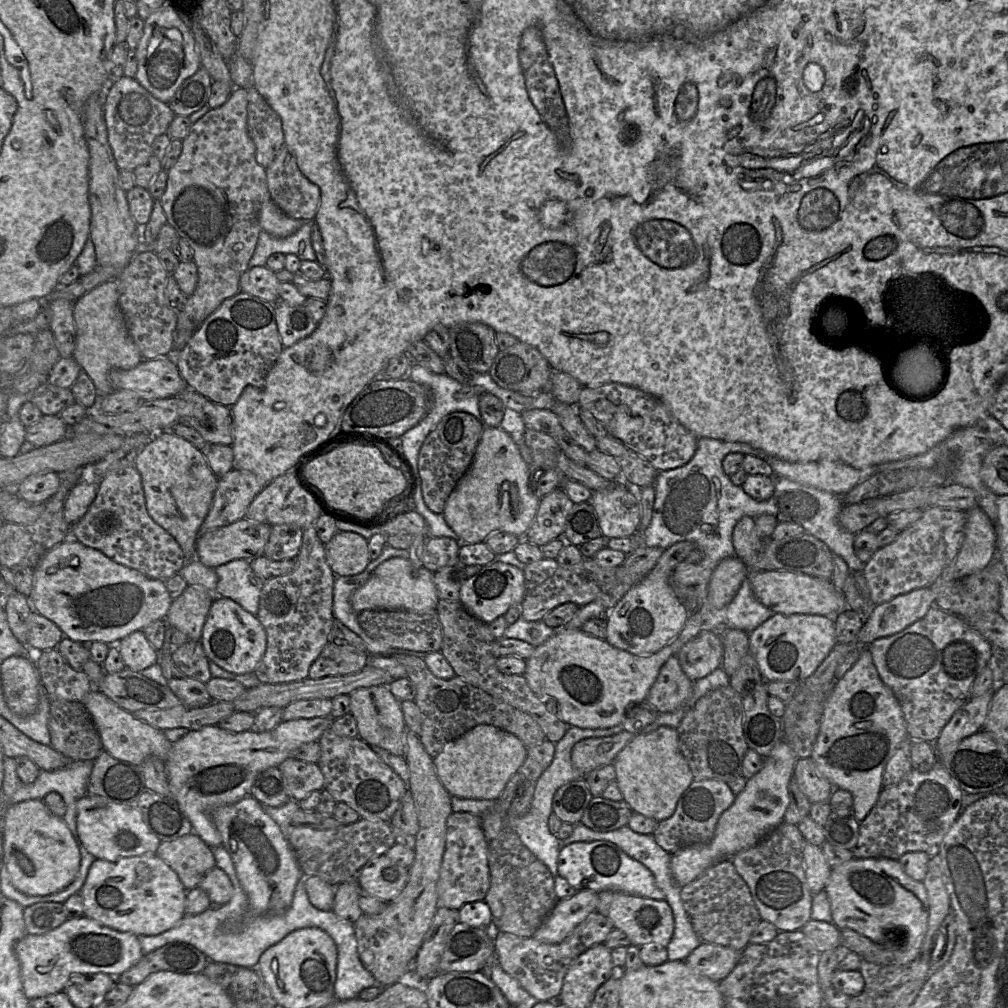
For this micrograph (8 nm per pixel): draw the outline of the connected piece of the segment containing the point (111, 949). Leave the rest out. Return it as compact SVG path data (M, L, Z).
M85 916L68 918L59 927L42 935L27 933L17 942L15 953L20 964L23 991L28 1000L64 991L69 980L77 975L105 973L117 978L144 956L138 936L113 930Z

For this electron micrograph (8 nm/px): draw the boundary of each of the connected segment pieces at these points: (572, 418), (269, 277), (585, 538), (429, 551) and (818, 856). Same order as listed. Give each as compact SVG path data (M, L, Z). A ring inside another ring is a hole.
M557 401L552 412L558 416L561 426L576 444L581 446L587 453L597 449L596 439L590 434L581 421L576 405Z
M266 266L248 268L240 278L240 292L245 292L263 299L269 303L275 303L279 299L280 281L275 272Z
M590 502L574 505L567 519L564 536L566 543L577 547L602 536L595 509Z
M429 537L423 554L423 567L435 573L447 566L456 564L460 547L449 537Z
M805 842L803 856L807 885L812 896L814 896L825 889L831 868L819 846Z

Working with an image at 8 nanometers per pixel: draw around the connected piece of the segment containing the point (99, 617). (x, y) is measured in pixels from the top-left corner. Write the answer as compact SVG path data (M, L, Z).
M68 538L49 550L34 568L29 601L34 611L55 623L65 637L89 645L101 641L115 645L152 622L165 619L172 603L165 581L152 579L141 571L115 562L99 550Z

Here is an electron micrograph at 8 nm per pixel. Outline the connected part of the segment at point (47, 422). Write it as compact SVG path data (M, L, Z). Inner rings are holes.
M42 415L40 420L30 427L26 427L26 441L35 447L54 444L69 434L69 426L60 415Z

